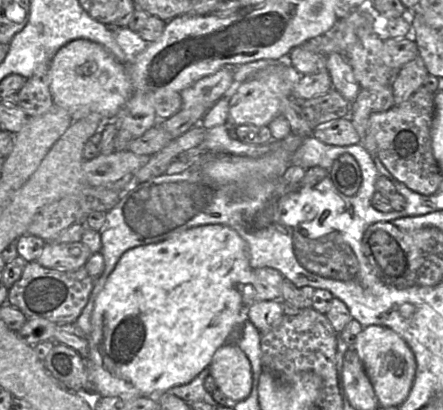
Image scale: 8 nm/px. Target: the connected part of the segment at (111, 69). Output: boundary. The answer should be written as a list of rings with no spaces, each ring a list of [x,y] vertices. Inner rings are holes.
[[[74,39],[63,45],[49,63],[49,88],[53,103],[66,109],[72,121],[91,112],[112,120],[132,94],[132,84],[120,62],[101,44],[88,39]]]

